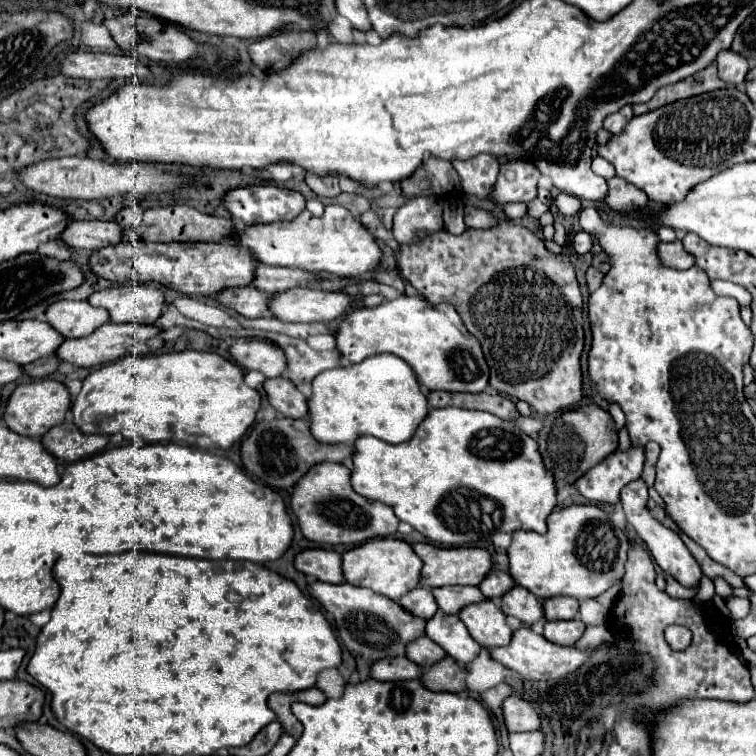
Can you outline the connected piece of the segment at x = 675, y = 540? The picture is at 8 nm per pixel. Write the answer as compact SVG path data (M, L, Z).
M639 478L639 480L633 480L629 482L623 490L621 490L621 502L623 502L623 510L625 510L625 516L627 516L627 522L637 530L639 538L643 540L645 548L649 550L649 554L655 558L655 562L667 572L671 574L675 580L679 580L683 586L697 586L699 584L699 578L701 578L701 568L699 564L695 562L695 558L691 556L691 552L687 550L685 542L679 538L677 532L673 532L671 528L663 526L659 520L655 520L655 516L649 512L647 508L647 500L649 500L649 494L647 494L647 486L645 482Z

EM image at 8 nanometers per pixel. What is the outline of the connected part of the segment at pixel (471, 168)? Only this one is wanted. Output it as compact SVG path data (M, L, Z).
M473 156L473 160L453 160L453 168L461 176L461 186L467 194L491 202L491 190L499 174L499 160L495 156Z

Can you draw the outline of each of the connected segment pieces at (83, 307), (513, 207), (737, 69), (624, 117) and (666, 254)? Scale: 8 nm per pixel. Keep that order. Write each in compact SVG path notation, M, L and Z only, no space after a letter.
M59 300L47 308L45 316L47 322L65 338L89 336L93 330L109 322L109 312L105 308L91 306L87 300Z
M495 204L505 216L509 216L511 220L515 220L515 218L523 218L525 216L525 212L527 212L527 206L525 204Z
M721 50L717 56L717 66L719 66L719 76L721 80L725 80L727 84L733 84L737 88L743 86L747 72L751 70L751 64L747 58L743 58L741 54L729 52L729 50Z
M625 106L621 108L621 112L615 112L615 114L609 114L605 120L603 120L603 128L609 130L611 134L617 134L621 132L621 128L633 118L633 110L631 106Z
M675 240L675 242L671 242L671 244L661 242L661 244L657 246L657 256L659 256L661 264L667 266L667 268L685 270L685 268L691 268L691 266L693 266L693 258L691 258L687 252L683 252L681 240Z

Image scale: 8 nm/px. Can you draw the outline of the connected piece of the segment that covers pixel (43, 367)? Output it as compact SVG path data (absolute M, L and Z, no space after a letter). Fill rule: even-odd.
M53 354L53 356L41 358L41 360L33 362L33 364L27 364L27 366L25 366L25 374L29 374L31 378L47 378L47 376L51 376L53 372L57 372L59 364L61 364L59 356Z

